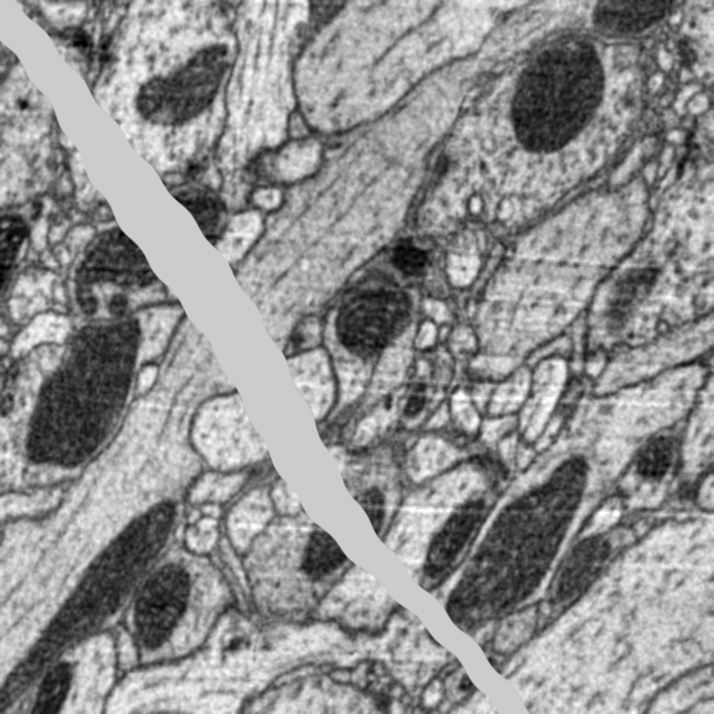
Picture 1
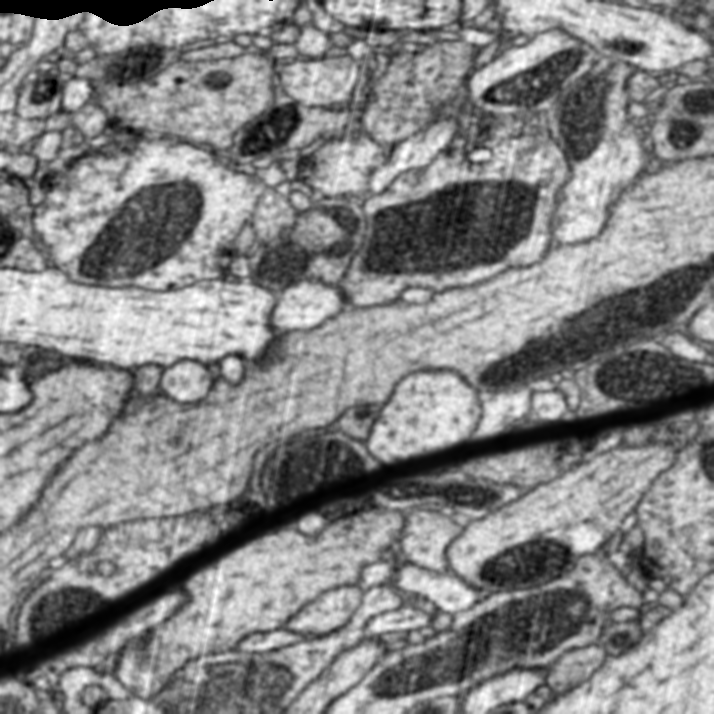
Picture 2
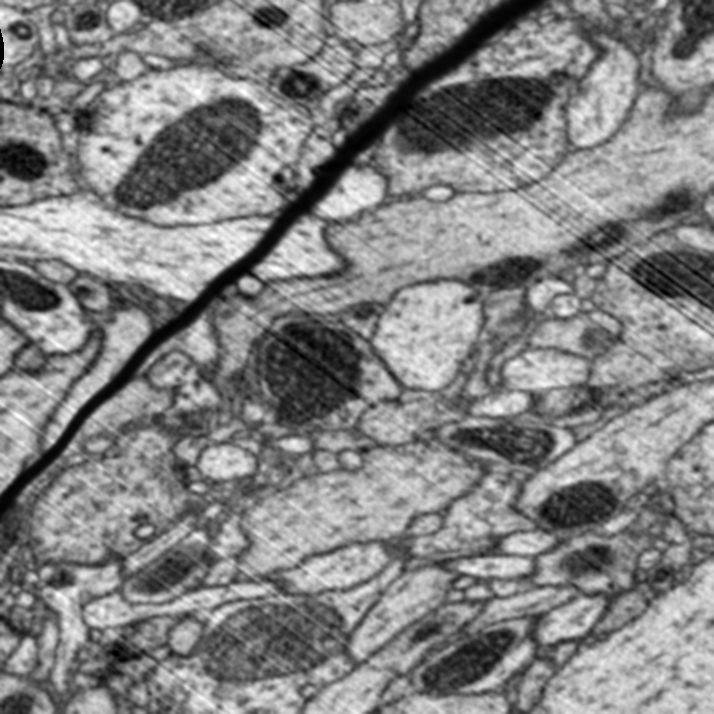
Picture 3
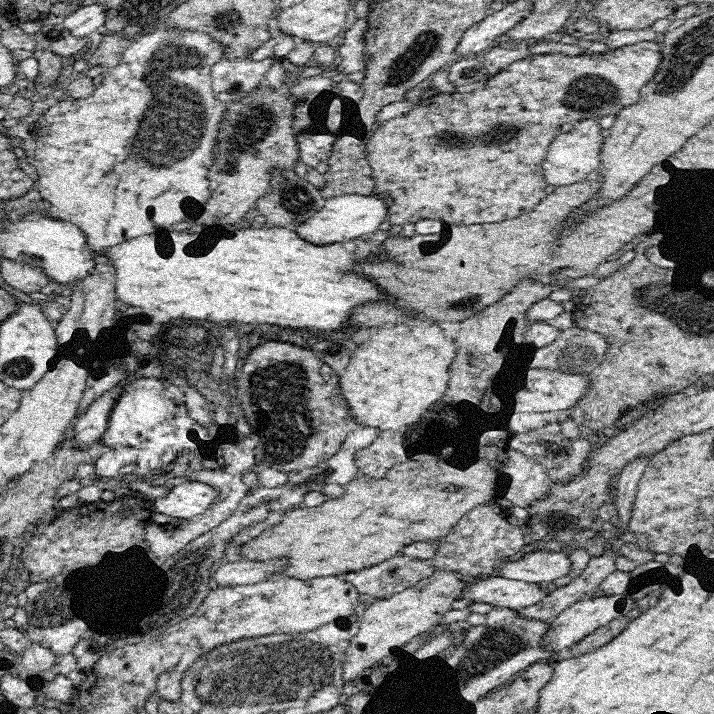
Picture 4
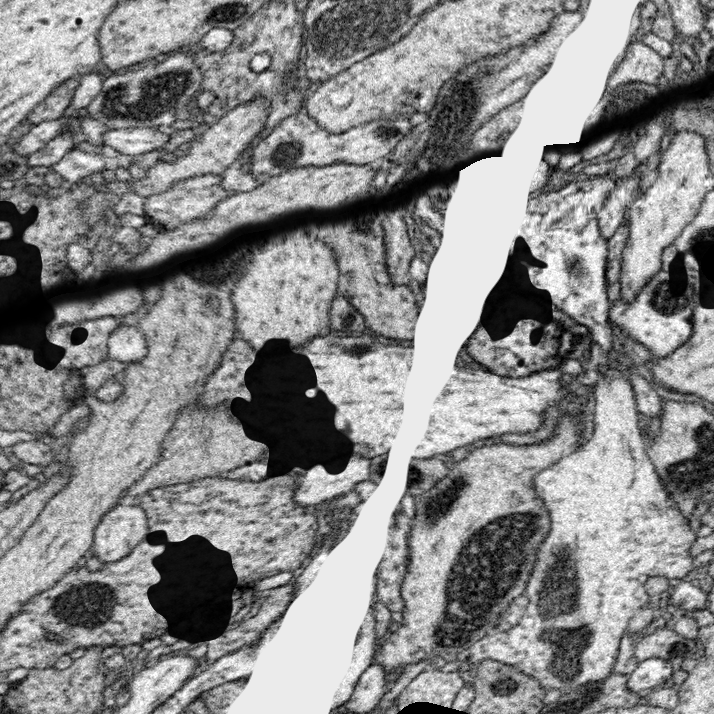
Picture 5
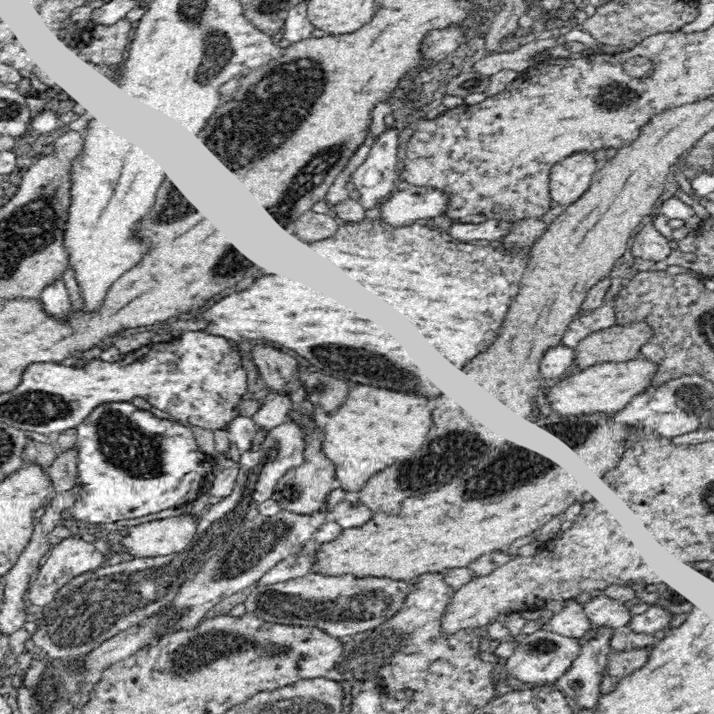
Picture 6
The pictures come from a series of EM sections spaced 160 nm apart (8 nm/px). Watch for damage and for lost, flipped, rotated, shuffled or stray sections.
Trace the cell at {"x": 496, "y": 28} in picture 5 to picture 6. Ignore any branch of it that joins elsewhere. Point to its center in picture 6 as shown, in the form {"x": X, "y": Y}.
{"x": 192, "y": 677}

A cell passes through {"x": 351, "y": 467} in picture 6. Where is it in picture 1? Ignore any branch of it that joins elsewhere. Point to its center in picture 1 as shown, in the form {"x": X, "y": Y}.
{"x": 234, "y": 431}

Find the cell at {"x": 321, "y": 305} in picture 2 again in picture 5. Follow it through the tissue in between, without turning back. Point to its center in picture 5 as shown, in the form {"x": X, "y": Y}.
{"x": 318, "y": 484}

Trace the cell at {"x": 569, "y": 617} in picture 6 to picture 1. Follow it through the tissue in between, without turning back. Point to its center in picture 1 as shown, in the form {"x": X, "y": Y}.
{"x": 549, "y": 379}

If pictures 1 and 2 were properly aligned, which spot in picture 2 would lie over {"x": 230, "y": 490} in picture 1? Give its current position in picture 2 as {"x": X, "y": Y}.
{"x": 497, "y": 417}

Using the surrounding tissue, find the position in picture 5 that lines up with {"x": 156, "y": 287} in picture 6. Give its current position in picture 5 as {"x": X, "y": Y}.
{"x": 551, "y": 434}

